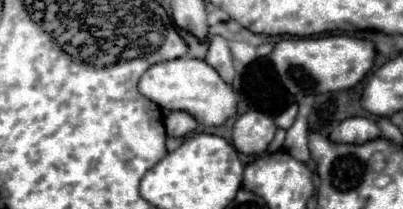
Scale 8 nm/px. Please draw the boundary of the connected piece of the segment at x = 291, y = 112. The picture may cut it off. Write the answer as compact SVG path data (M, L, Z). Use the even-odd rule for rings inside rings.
M290 104L290 106L276 118L276 124L278 124L280 128L288 130L288 128L294 124L296 116L298 116L298 104Z

